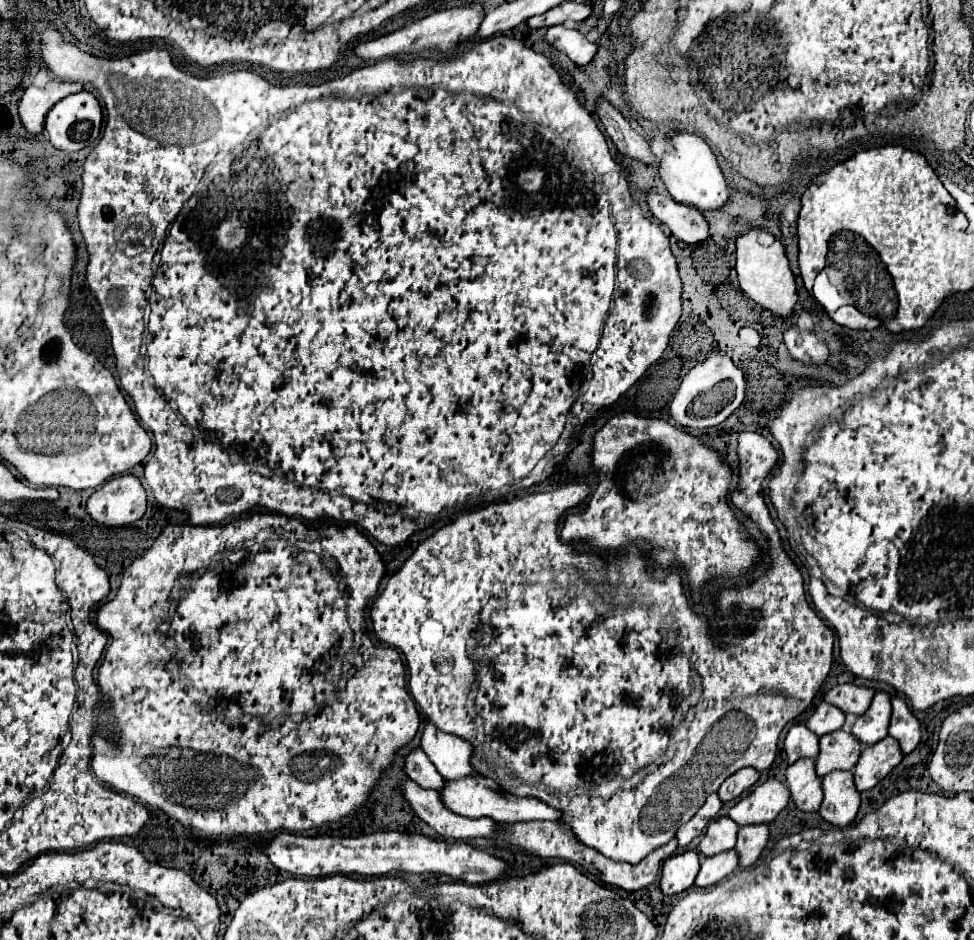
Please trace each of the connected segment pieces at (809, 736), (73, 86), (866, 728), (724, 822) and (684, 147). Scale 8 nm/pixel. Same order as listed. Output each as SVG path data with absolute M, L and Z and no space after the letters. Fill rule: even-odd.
M795 723L785 737L785 753L789 763L795 763L801 757L815 759L819 755L819 737L807 729L803 723Z
M49 81L45 87L27 87L19 103L19 119L27 133L39 135L43 131L45 113L63 97L81 91L81 85L67 81Z
M877 691L869 705L869 711L857 717L851 733L859 741L873 745L887 735L889 719L891 719L891 697L885 691Z
M719 817L717 821L711 821L711 825L707 827L705 835L697 845L697 851L703 857L711 857L721 851L733 849L737 843L737 831L739 825L731 817Z
M673 133L671 145L675 153L665 153L661 157L661 179L665 181L665 187L669 195L683 205L701 209L701 211L717 211L723 209L729 203L729 185L725 181L725 175L717 163L715 153L711 147L697 135L691 133Z

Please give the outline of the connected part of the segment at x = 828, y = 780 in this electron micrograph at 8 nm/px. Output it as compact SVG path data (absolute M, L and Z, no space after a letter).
M833 771L823 777L823 803L819 813L833 825L847 827L859 809L859 791L851 771Z

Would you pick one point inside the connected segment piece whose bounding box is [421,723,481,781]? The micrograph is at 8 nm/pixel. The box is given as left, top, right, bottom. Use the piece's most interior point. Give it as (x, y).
(452, 755)

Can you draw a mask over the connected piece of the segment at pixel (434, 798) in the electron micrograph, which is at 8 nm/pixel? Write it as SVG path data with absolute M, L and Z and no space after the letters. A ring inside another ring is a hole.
M411 779L403 783L403 793L405 793L405 799L411 803L413 811L445 839L493 837L493 833L497 833L497 821L491 821L489 817L469 819L463 815L457 815L443 805L441 793L421 789Z

